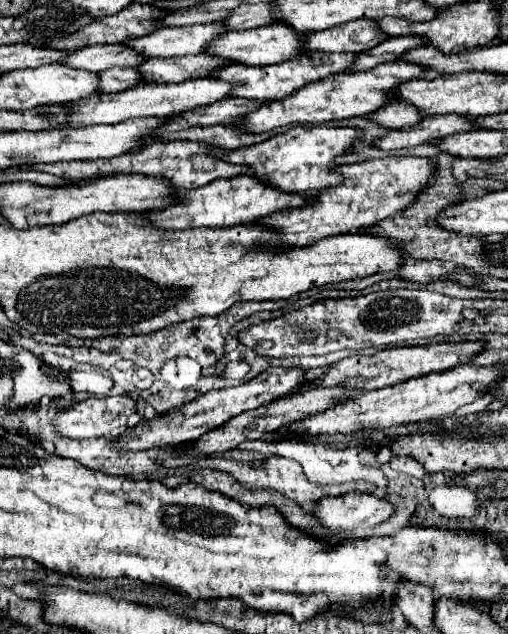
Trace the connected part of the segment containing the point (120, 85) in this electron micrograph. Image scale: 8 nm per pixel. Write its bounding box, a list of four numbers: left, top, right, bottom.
[100,69,144,93]

